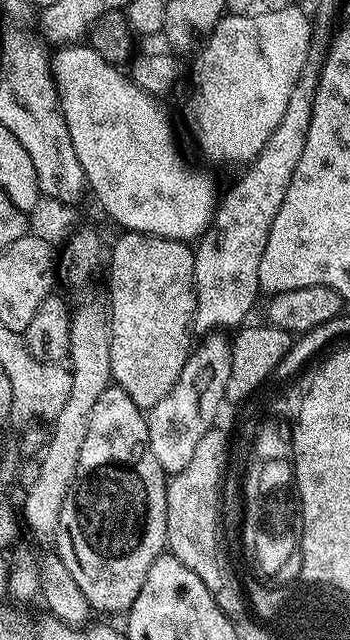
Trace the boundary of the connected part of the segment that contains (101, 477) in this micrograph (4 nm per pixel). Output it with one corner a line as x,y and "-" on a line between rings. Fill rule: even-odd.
110,385
103,393
103,397
99,397
99,402
95,404
95,409
91,409
91,429
87,429
87,441
83,441
83,449
79,457
79,465
75,469
75,477
71,489
67,493
67,497
63,501
63,509
59,513
59,521
55,538
57,538
57,546
55,552
62,559
63,565
71,576
75,579
75,585
79,585
79,589
83,591
86,601
89,602
90,608
94,612
102,611
105,615
117,615
120,613
128,613
131,605
135,601
135,597
139,597
139,589
143,589
143,581
147,581
147,569
151,569
151,565
166,550
167,544
167,472
159,465
159,461
155,461
155,453
151,453
151,441
149,440
149,425
147,415
142,408
135,405
135,401
131,401
131,397
127,397
127,393
123,393
123,389
116,385

